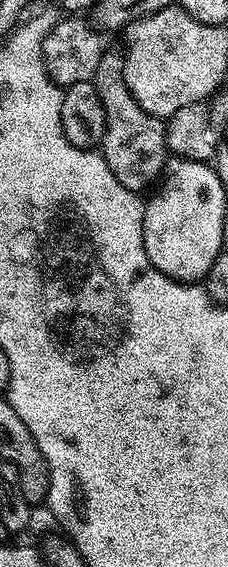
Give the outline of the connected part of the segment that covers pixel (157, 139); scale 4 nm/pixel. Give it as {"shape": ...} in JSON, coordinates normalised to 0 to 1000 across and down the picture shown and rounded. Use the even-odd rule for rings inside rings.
{"shape":[[[478,90],[447,92],[443,109],[417,125],[404,145],[417,160],[434,160],[434,176],[447,178],[452,196],[461,198],[461,236],[434,257],[439,268],[461,279],[469,295],[487,295],[487,309],[504,309],[504,316],[522,316],[522,323],[539,323],[539,330],[557,330],[592,342],[614,342],[618,333],[645,332],[671,317],[684,321],[728,296],[724,213],[645,196],[627,196],[627,189],[610,189],[592,168],[575,168],[575,160],[557,153],[539,108],[518,95],[509,101],[504,95],[478,93]]]}

